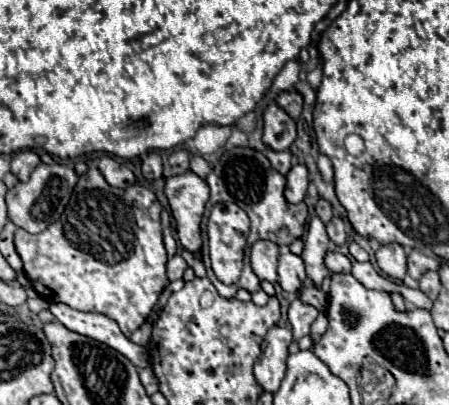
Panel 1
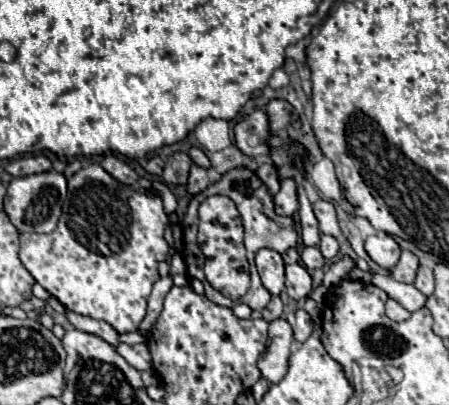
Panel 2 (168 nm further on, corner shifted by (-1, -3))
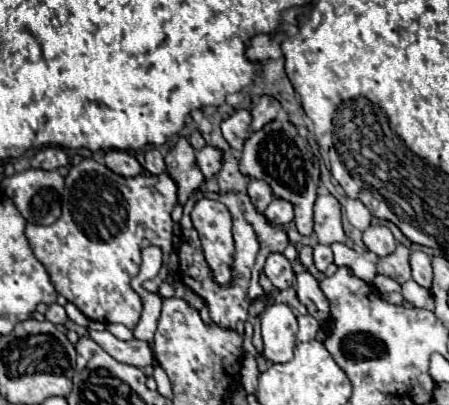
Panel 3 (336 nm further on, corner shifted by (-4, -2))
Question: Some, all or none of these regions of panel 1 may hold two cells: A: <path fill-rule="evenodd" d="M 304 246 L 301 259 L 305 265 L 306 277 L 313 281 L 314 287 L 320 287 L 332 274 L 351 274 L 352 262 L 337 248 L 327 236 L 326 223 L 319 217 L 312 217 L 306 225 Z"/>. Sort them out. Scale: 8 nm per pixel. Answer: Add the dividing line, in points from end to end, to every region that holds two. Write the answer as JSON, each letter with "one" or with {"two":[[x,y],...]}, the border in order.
{"A":{"two":[[331,247],[324,256],[324,264],[332,273]]}}

